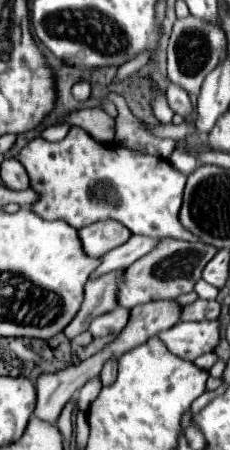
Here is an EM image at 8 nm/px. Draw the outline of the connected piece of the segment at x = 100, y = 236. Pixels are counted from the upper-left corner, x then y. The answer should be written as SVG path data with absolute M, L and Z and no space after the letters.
M108 219L108 221L96 221L96 223L80 229L78 235L80 235L82 249L86 255L102 257L110 249L126 243L132 233L122 223Z

